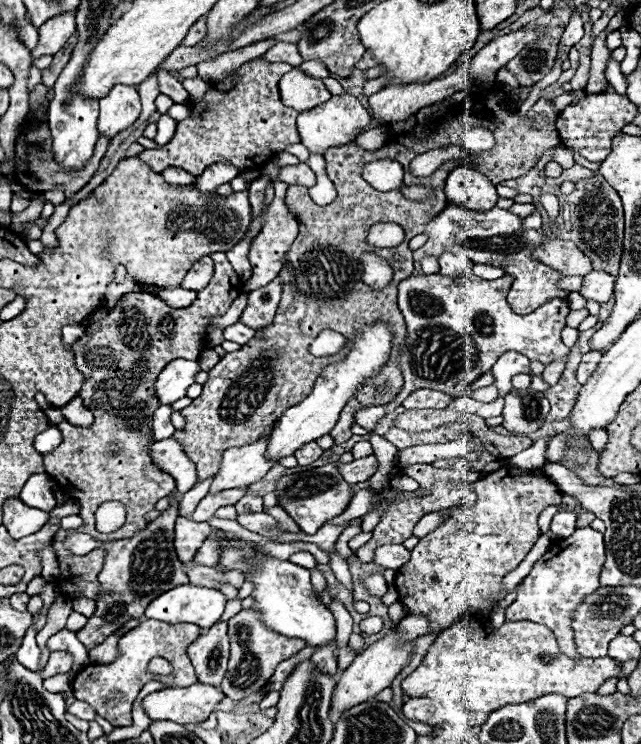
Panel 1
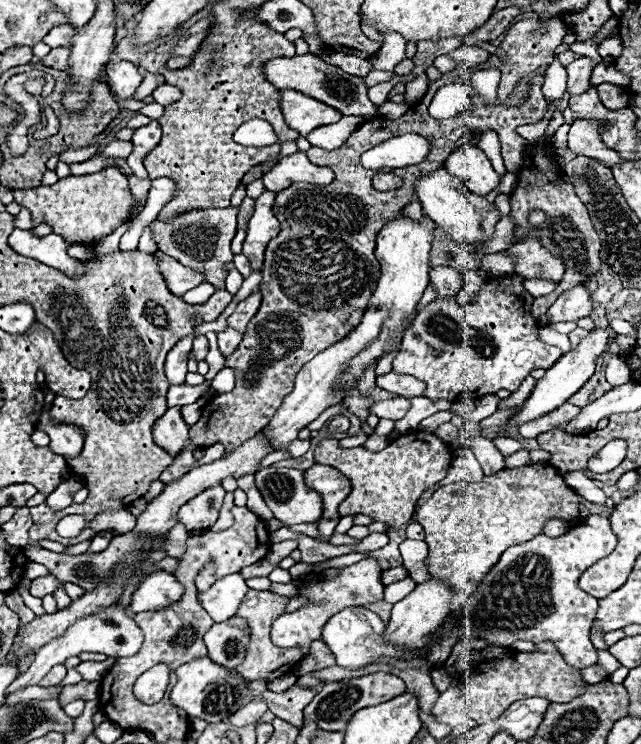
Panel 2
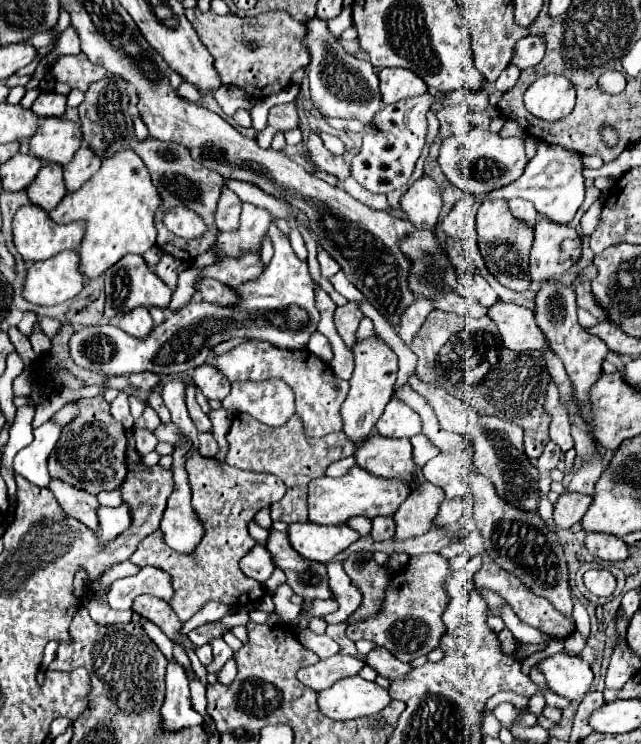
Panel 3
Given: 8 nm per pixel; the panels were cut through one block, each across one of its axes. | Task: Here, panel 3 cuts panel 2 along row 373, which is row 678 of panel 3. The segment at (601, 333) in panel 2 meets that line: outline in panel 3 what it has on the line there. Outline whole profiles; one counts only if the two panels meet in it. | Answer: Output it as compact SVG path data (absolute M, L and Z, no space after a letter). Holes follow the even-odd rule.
M566 652L540 662L540 670L546 676L546 684L554 692L560 692L560 696L568 696L568 700L582 700L594 680L590 664L580 656L570 656Z

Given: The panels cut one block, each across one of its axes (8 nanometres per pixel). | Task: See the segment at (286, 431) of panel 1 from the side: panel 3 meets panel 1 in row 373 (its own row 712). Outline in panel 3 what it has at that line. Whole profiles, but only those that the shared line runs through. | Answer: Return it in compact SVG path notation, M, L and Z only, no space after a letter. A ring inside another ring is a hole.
M360 676L338 680L334 686L320 692L320 712L332 720L350 720L374 716L390 704L390 694L376 682Z

